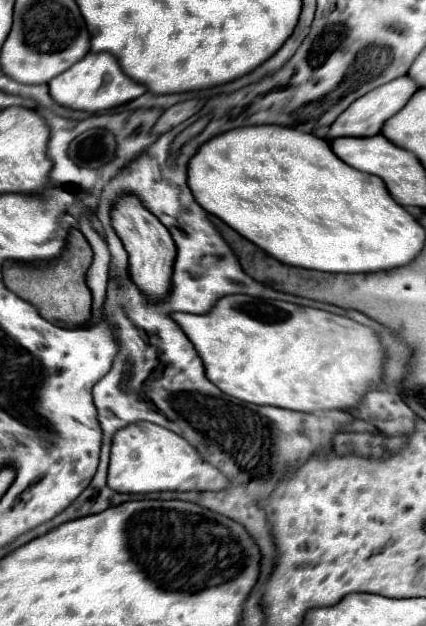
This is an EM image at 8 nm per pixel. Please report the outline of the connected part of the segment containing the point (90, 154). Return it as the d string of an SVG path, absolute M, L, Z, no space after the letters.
M91 129L73 139L69 157L81 167L103 167L113 161L117 145L107 129Z

